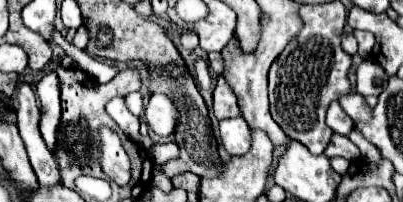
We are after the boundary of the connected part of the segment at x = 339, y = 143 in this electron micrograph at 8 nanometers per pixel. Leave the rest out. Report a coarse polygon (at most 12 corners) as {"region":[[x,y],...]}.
{"region":[[333,134],[325,148],[327,158],[359,158],[357,148],[347,136]]}

